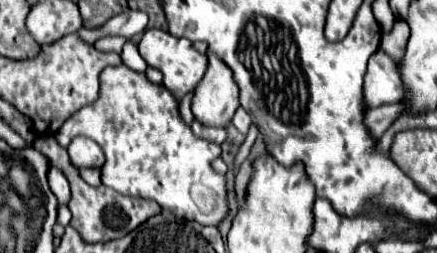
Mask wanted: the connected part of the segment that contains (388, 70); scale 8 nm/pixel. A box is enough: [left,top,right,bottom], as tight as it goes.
[362,50,402,108]

